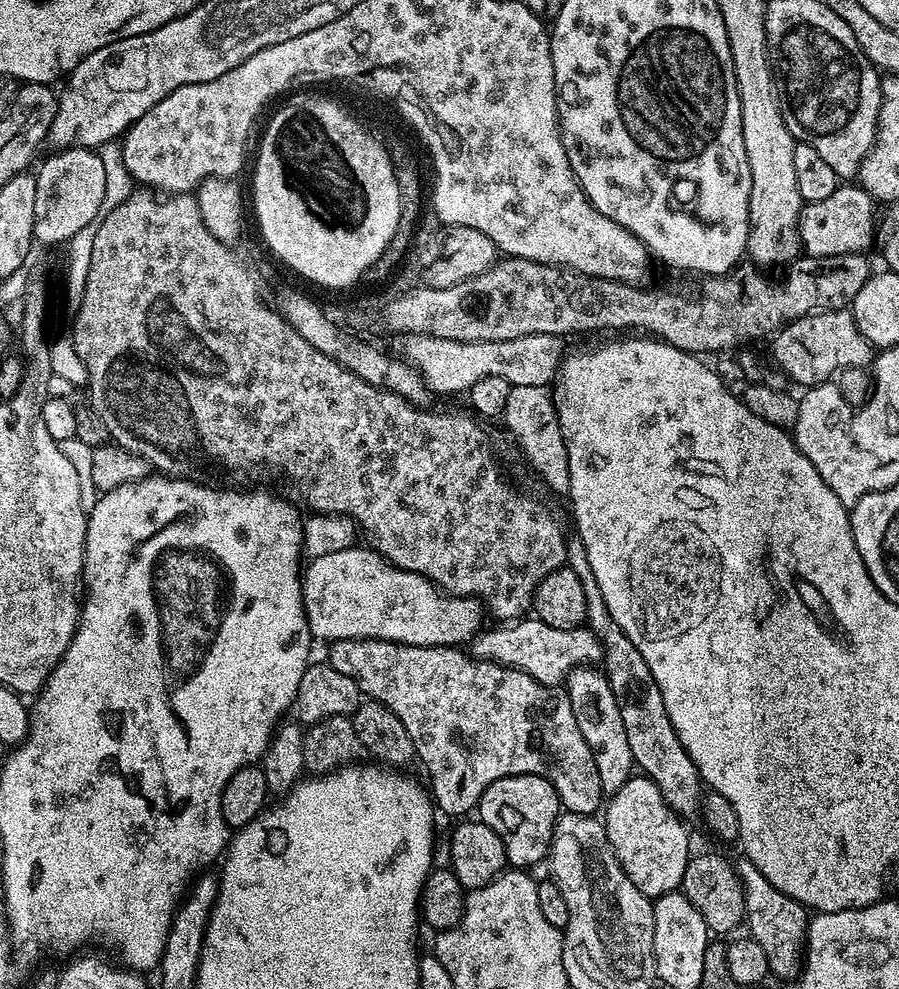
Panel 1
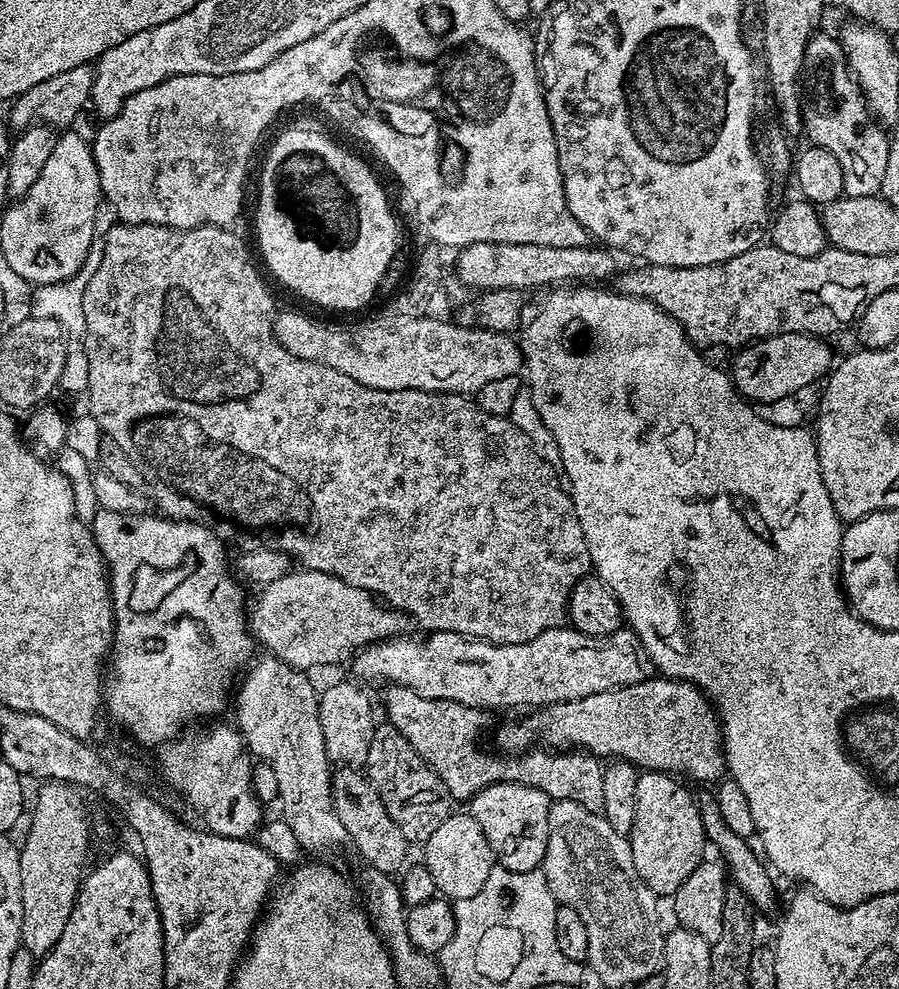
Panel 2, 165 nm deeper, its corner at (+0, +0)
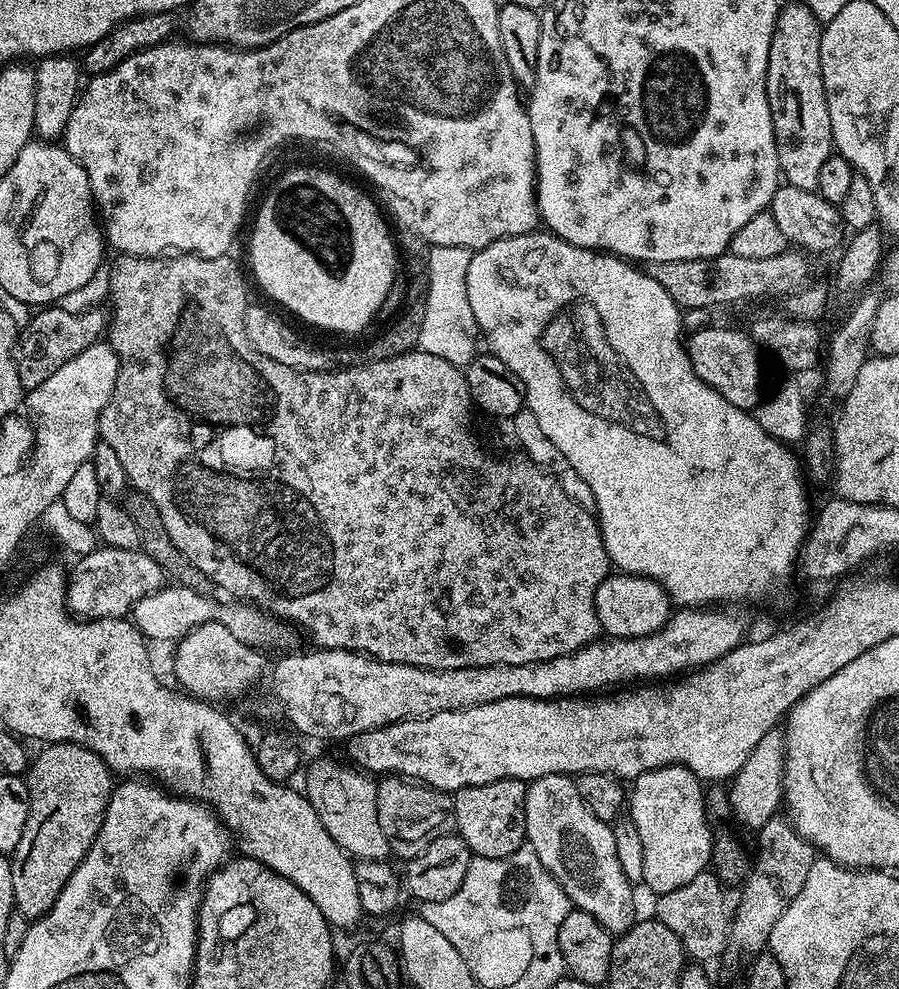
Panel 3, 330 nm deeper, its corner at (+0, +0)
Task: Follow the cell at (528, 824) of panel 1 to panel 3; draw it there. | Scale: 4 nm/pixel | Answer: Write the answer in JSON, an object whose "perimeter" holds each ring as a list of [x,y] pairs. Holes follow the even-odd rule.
{"perimeter":[[[499,780],[482,786],[470,786],[455,793],[454,828],[466,842],[473,856],[506,858],[525,847],[526,814],[524,799],[528,793],[525,781]]]}

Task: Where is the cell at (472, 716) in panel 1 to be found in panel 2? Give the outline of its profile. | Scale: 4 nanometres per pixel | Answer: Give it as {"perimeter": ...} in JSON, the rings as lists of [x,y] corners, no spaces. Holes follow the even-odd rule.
{"perimeter":[[[389,683],[384,692],[387,723],[398,729],[402,738],[442,778],[453,801],[471,801],[486,786],[525,784],[547,794],[548,799],[569,800],[586,806],[586,810],[603,813],[602,778],[604,764],[591,752],[583,750],[529,750],[519,754],[497,754],[480,748],[485,713],[449,700],[424,698],[412,688]]]}

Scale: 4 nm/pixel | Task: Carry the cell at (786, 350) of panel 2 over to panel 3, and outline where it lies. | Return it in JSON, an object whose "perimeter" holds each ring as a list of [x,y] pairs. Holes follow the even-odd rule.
{"perimeter":[[[700,328],[689,340],[687,337],[686,351],[694,374],[698,374],[698,378],[702,378],[702,382],[706,382],[706,386],[718,390],[718,394],[722,394],[722,398],[726,398],[726,402],[745,410],[755,409],[756,405],[760,403],[762,393],[765,391],[765,389],[763,390],[764,372],[760,369],[762,352],[747,331],[739,332],[736,328]]]}

